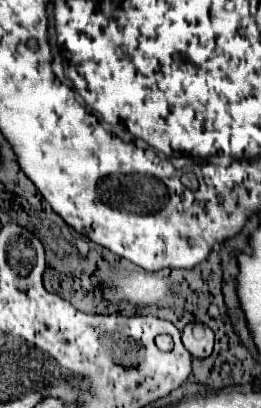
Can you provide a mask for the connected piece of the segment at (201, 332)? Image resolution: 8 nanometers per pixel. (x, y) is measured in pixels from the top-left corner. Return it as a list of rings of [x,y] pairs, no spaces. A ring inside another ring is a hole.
[[[189,323],[183,329],[183,345],[195,359],[205,359],[213,351],[213,331],[203,323]]]

